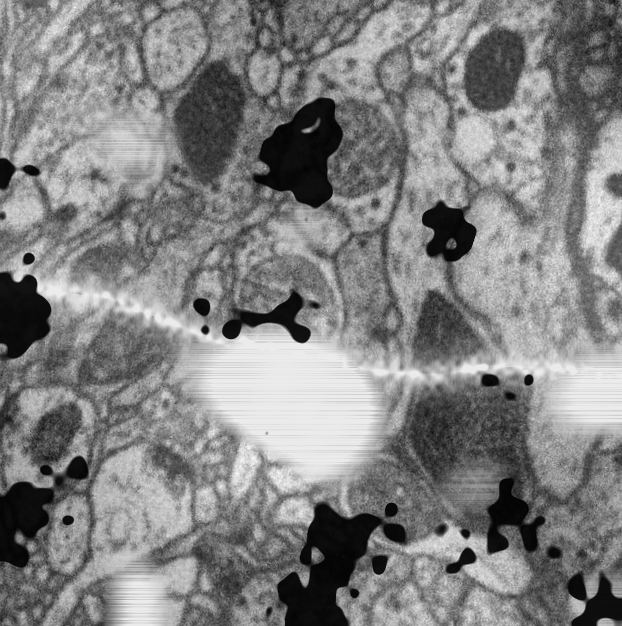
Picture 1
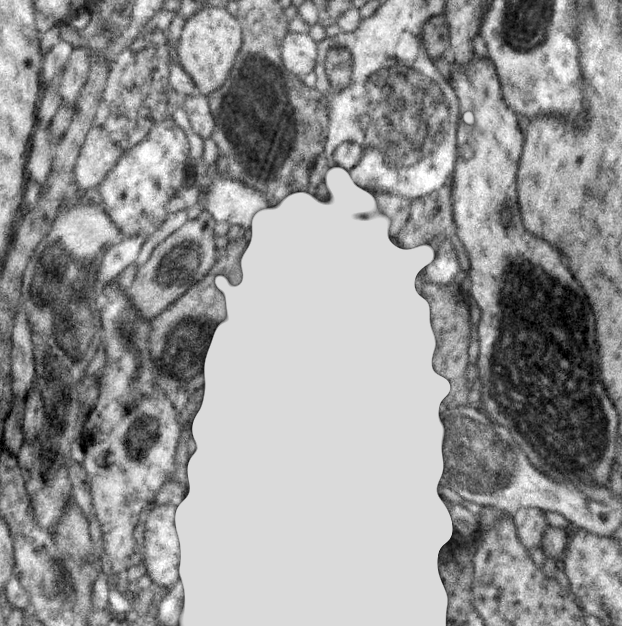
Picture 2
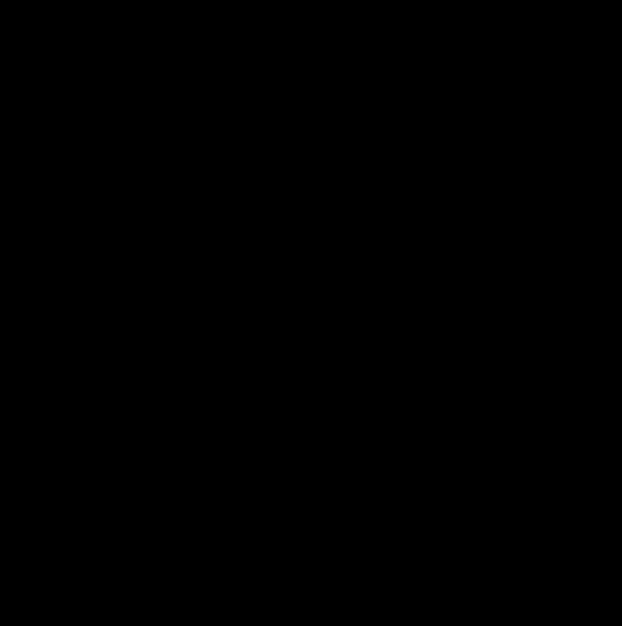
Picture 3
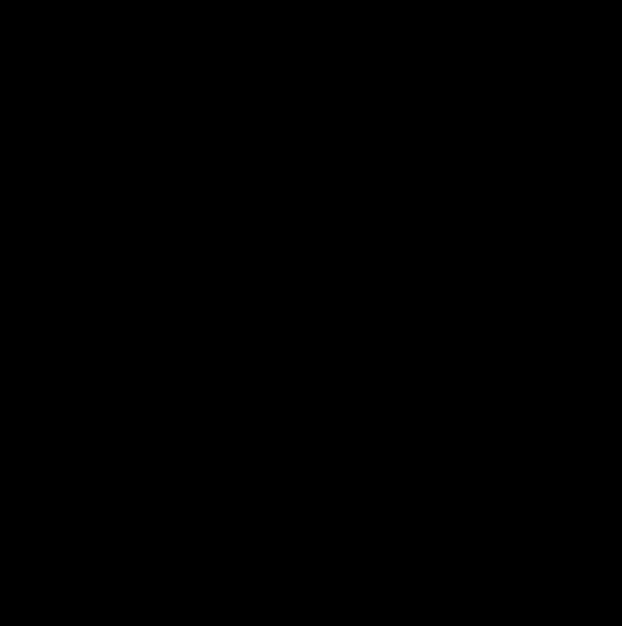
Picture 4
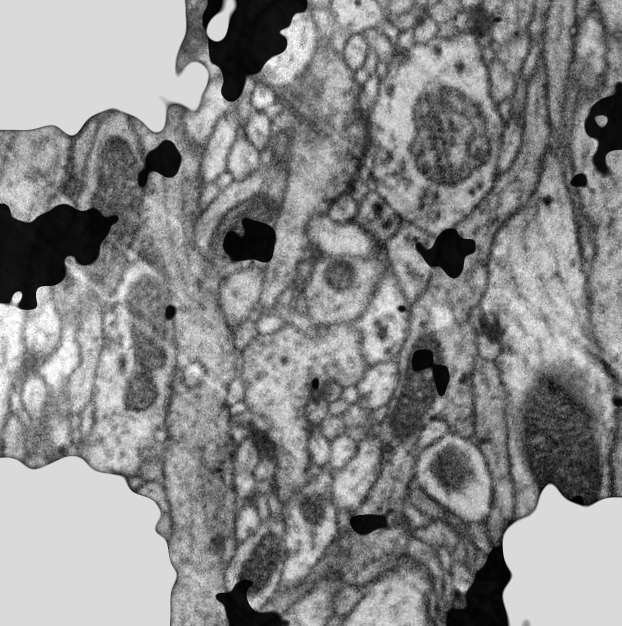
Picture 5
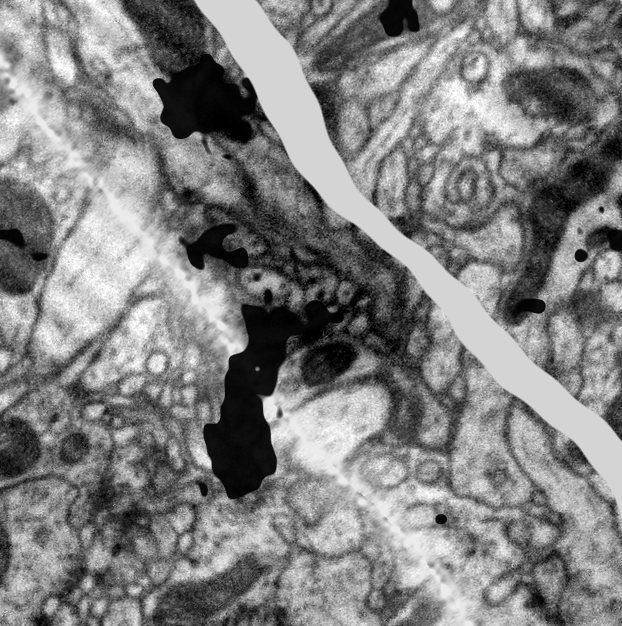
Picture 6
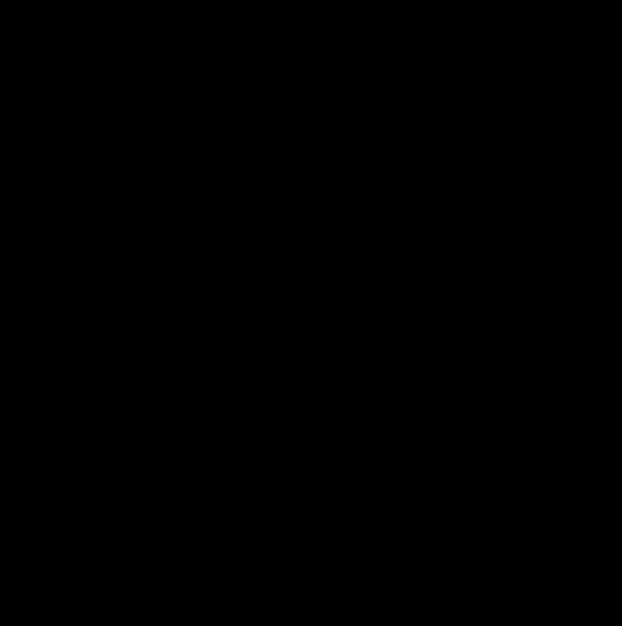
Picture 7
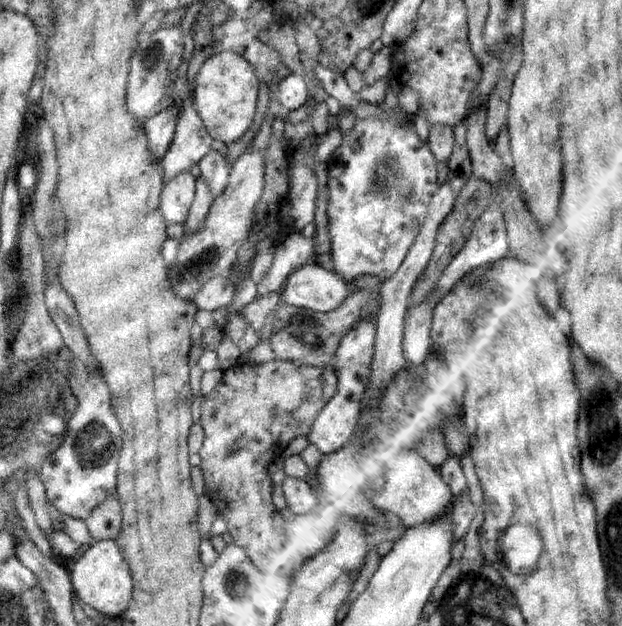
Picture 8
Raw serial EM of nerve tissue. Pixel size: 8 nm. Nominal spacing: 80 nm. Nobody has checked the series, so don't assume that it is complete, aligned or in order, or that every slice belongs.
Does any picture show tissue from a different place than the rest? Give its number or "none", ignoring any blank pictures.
6

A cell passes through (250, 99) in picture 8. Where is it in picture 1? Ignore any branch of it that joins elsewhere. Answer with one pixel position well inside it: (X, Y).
(174, 46)

